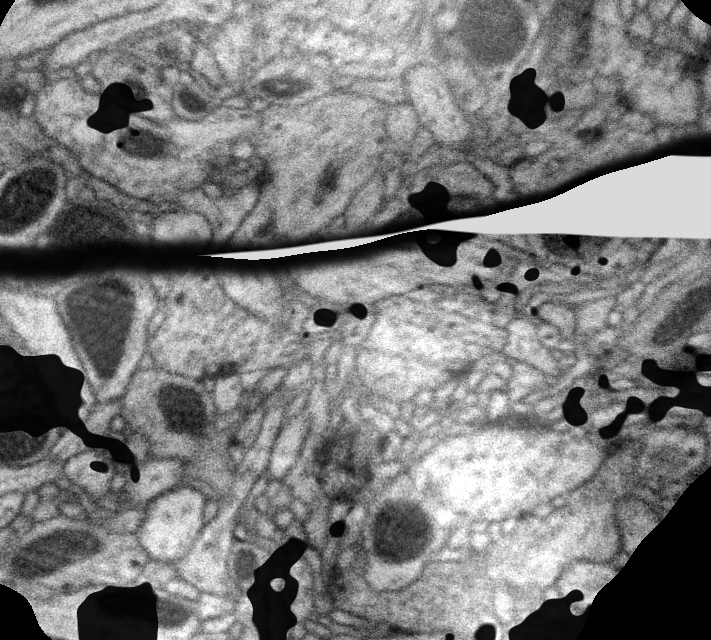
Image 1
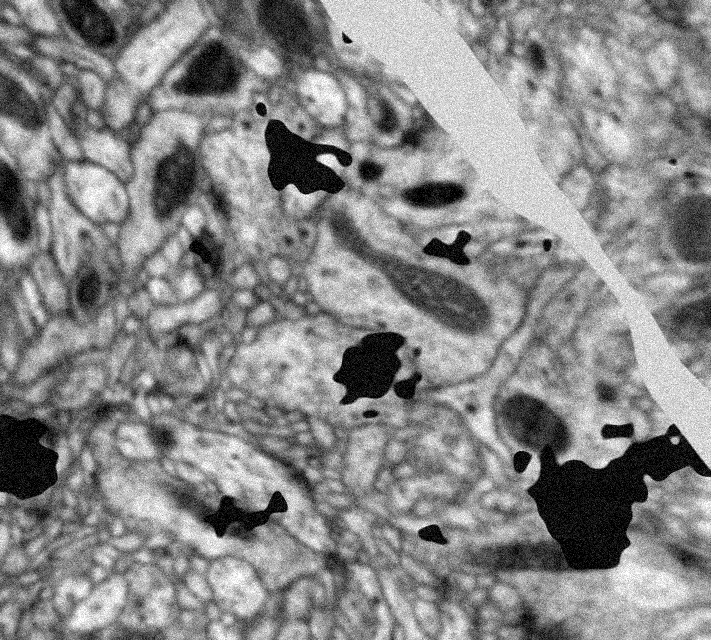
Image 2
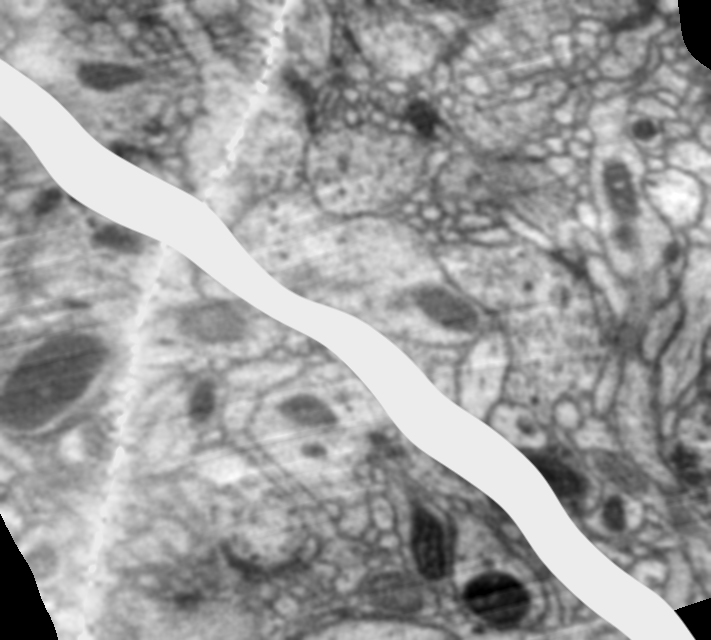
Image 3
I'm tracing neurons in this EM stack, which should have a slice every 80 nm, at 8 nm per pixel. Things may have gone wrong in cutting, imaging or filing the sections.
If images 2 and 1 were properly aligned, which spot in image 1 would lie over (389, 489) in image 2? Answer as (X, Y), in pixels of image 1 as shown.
(574, 359)

